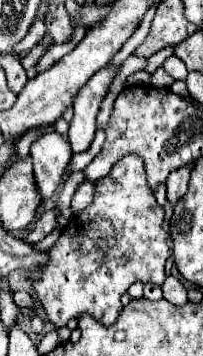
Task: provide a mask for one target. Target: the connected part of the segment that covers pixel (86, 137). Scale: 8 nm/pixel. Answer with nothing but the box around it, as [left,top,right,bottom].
[69,66,119,152]

